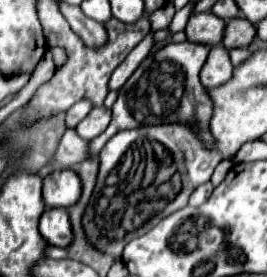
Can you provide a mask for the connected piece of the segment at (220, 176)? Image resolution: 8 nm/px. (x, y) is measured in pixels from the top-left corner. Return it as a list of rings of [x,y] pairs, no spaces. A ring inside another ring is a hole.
[[[223,160],[218,164],[211,177],[211,182],[214,187],[217,187],[224,180],[230,168],[233,168],[233,163],[229,160]]]

